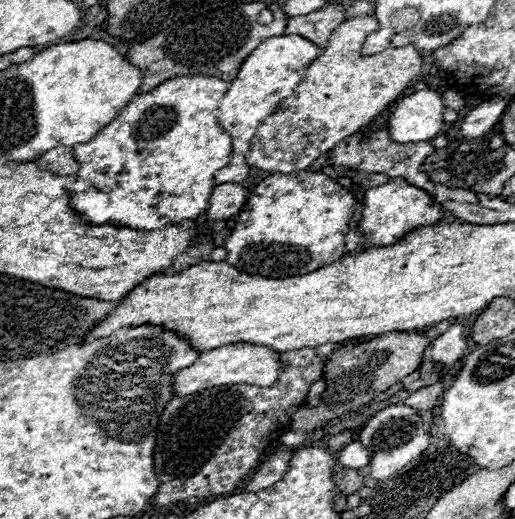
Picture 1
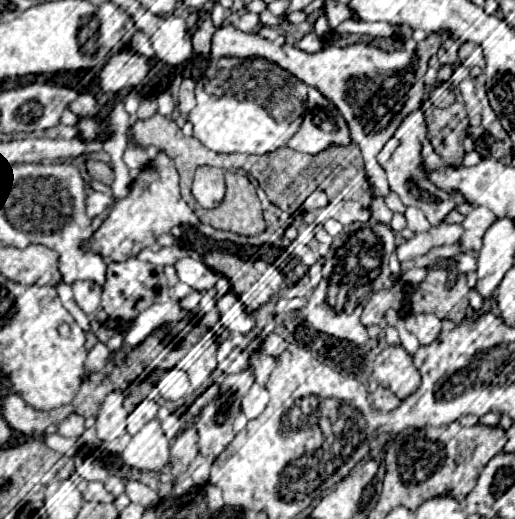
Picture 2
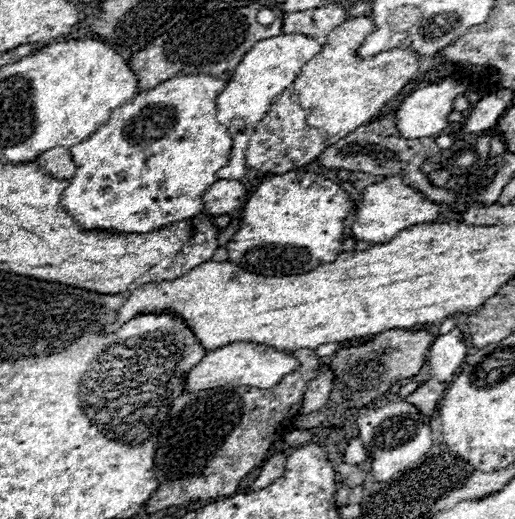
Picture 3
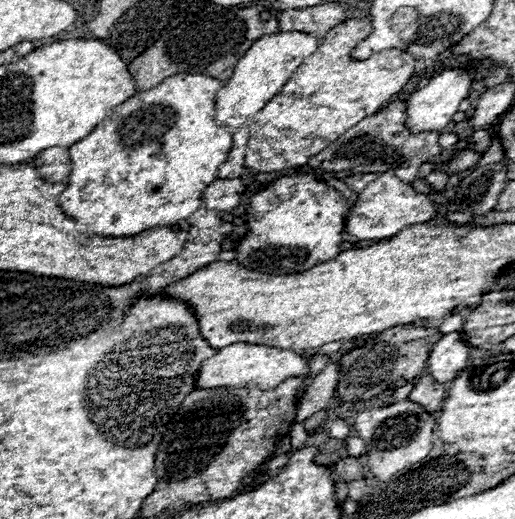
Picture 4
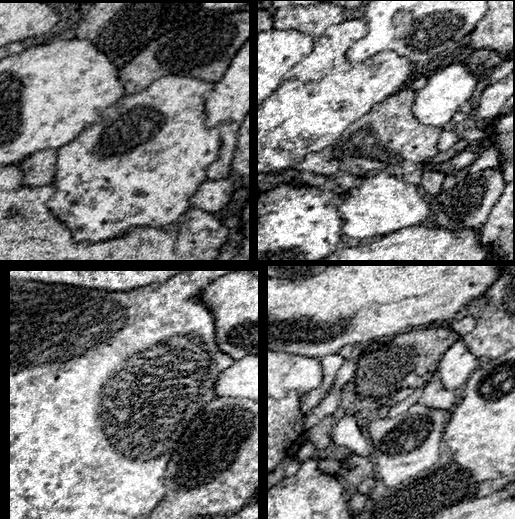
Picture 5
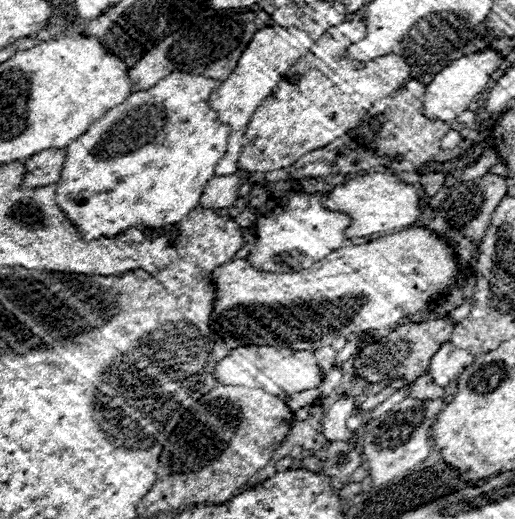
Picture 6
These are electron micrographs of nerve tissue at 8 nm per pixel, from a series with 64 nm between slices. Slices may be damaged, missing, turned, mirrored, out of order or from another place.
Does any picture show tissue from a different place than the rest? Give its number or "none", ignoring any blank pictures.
2

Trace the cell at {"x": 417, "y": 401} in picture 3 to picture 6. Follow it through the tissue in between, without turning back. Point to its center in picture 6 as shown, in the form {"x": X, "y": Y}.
{"x": 422, "y": 388}

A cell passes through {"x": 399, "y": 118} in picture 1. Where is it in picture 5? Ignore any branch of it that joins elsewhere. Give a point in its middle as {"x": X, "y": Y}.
{"x": 440, "y": 101}

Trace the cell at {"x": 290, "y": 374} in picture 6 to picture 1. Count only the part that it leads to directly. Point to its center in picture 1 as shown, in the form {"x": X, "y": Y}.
{"x": 236, "y": 364}

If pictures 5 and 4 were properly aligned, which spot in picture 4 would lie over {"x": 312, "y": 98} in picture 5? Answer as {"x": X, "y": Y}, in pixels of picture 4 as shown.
{"x": 314, "y": 98}

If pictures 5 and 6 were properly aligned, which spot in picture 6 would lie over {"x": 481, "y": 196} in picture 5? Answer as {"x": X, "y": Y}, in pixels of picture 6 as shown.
{"x": 483, "y": 196}

